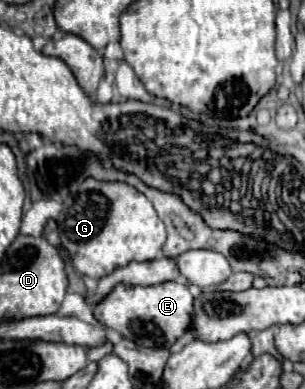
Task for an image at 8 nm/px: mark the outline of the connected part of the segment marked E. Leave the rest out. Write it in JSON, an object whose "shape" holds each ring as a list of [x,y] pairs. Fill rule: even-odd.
{"shape":[[[163,282],[157,286],[125,286],[119,284],[113,292],[93,308],[95,318],[107,328],[117,330],[127,340],[139,346],[171,346],[193,324],[193,294],[187,284]],[[153,324],[153,326],[147,326]]]}

